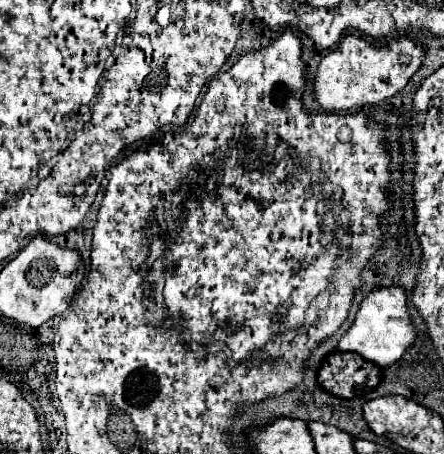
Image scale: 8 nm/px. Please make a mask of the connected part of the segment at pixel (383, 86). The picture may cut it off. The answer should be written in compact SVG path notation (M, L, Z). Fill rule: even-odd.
M349 34L333 52L321 58L313 80L313 100L325 112L341 112L377 104L397 94L409 82L409 78L421 66L421 58L421 44L407 38L391 44L369 44L367 40Z

